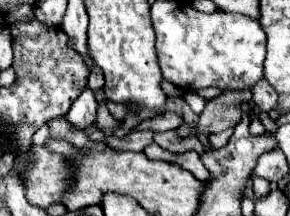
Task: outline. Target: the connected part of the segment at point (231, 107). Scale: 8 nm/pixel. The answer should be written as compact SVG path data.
M228 90L226 94L220 94L208 100L206 107L199 115L196 128L190 128L188 124L184 124L178 128L180 136L213 134L234 128L242 120L242 102L248 102L250 98L252 98L250 90L234 90L234 92Z

